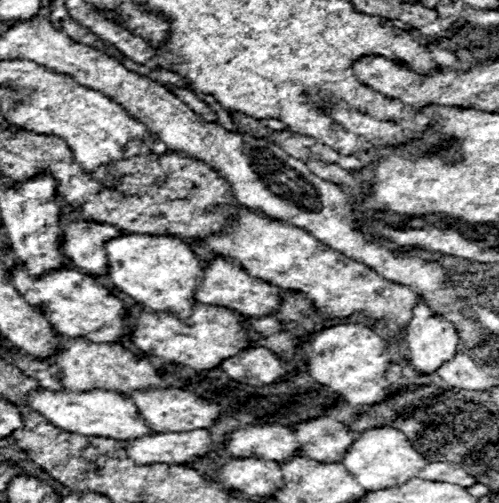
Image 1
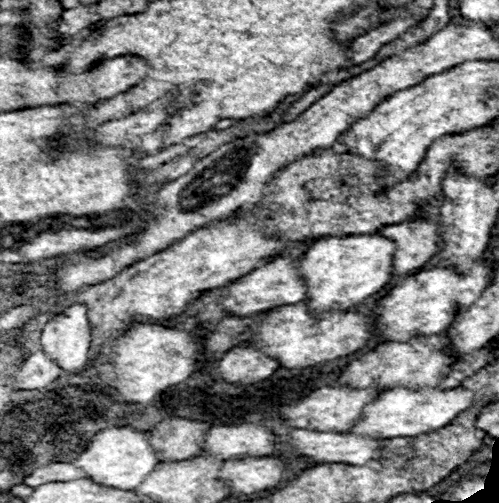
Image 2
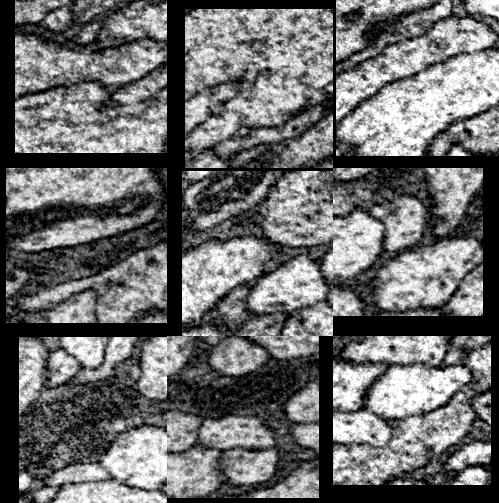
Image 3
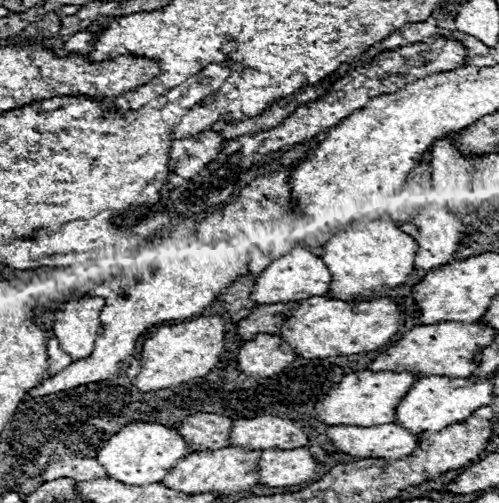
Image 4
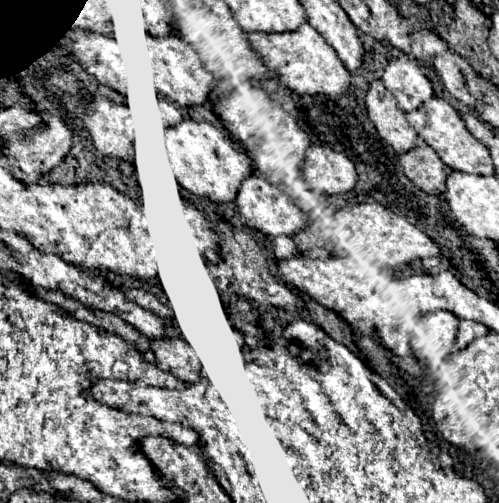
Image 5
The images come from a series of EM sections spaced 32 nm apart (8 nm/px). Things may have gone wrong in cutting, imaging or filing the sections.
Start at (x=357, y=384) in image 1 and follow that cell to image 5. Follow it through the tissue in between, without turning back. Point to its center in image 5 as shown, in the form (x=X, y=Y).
(x=376, y=232)

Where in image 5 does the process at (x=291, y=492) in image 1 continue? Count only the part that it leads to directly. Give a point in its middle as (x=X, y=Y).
(x=441, y=126)

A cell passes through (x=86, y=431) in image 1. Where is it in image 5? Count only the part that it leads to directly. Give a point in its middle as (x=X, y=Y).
(x=262, y=3)

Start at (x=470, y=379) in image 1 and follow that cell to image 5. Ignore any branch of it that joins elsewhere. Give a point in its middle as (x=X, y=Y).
(x=470, y=329)

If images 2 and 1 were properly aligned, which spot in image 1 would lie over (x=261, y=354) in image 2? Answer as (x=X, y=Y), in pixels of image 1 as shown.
(x=237, y=354)

